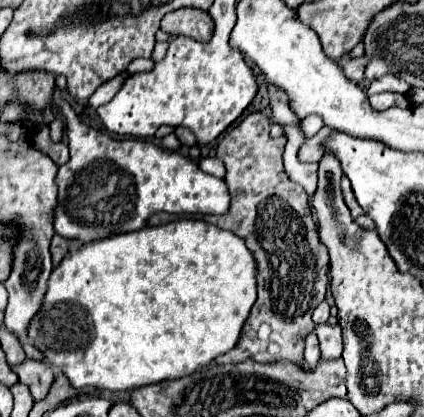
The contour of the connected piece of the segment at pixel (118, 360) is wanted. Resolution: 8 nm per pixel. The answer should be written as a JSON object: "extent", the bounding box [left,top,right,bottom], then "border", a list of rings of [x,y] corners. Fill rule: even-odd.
{"extent":[29,220,257,390],"border":[[[177,220],[161,226],[145,226],[137,232],[107,236],[107,240],[93,240],[93,244],[83,244],[79,250],[67,254],[59,266],[53,268],[49,280],[47,280],[47,292],[41,310],[37,316],[33,316],[29,324],[29,340],[31,344],[45,356],[45,360],[57,368],[61,374],[67,376],[69,384],[73,388],[83,386],[95,386],[105,390],[131,390],[139,386],[147,386],[161,380],[173,380],[189,376],[191,372],[207,366],[217,356],[229,352],[241,334],[241,326],[245,324],[253,304],[257,298],[257,282],[255,282],[255,260],[253,254],[247,250],[245,240],[235,236],[229,230],[221,230],[213,224],[207,224],[203,220]]]}

